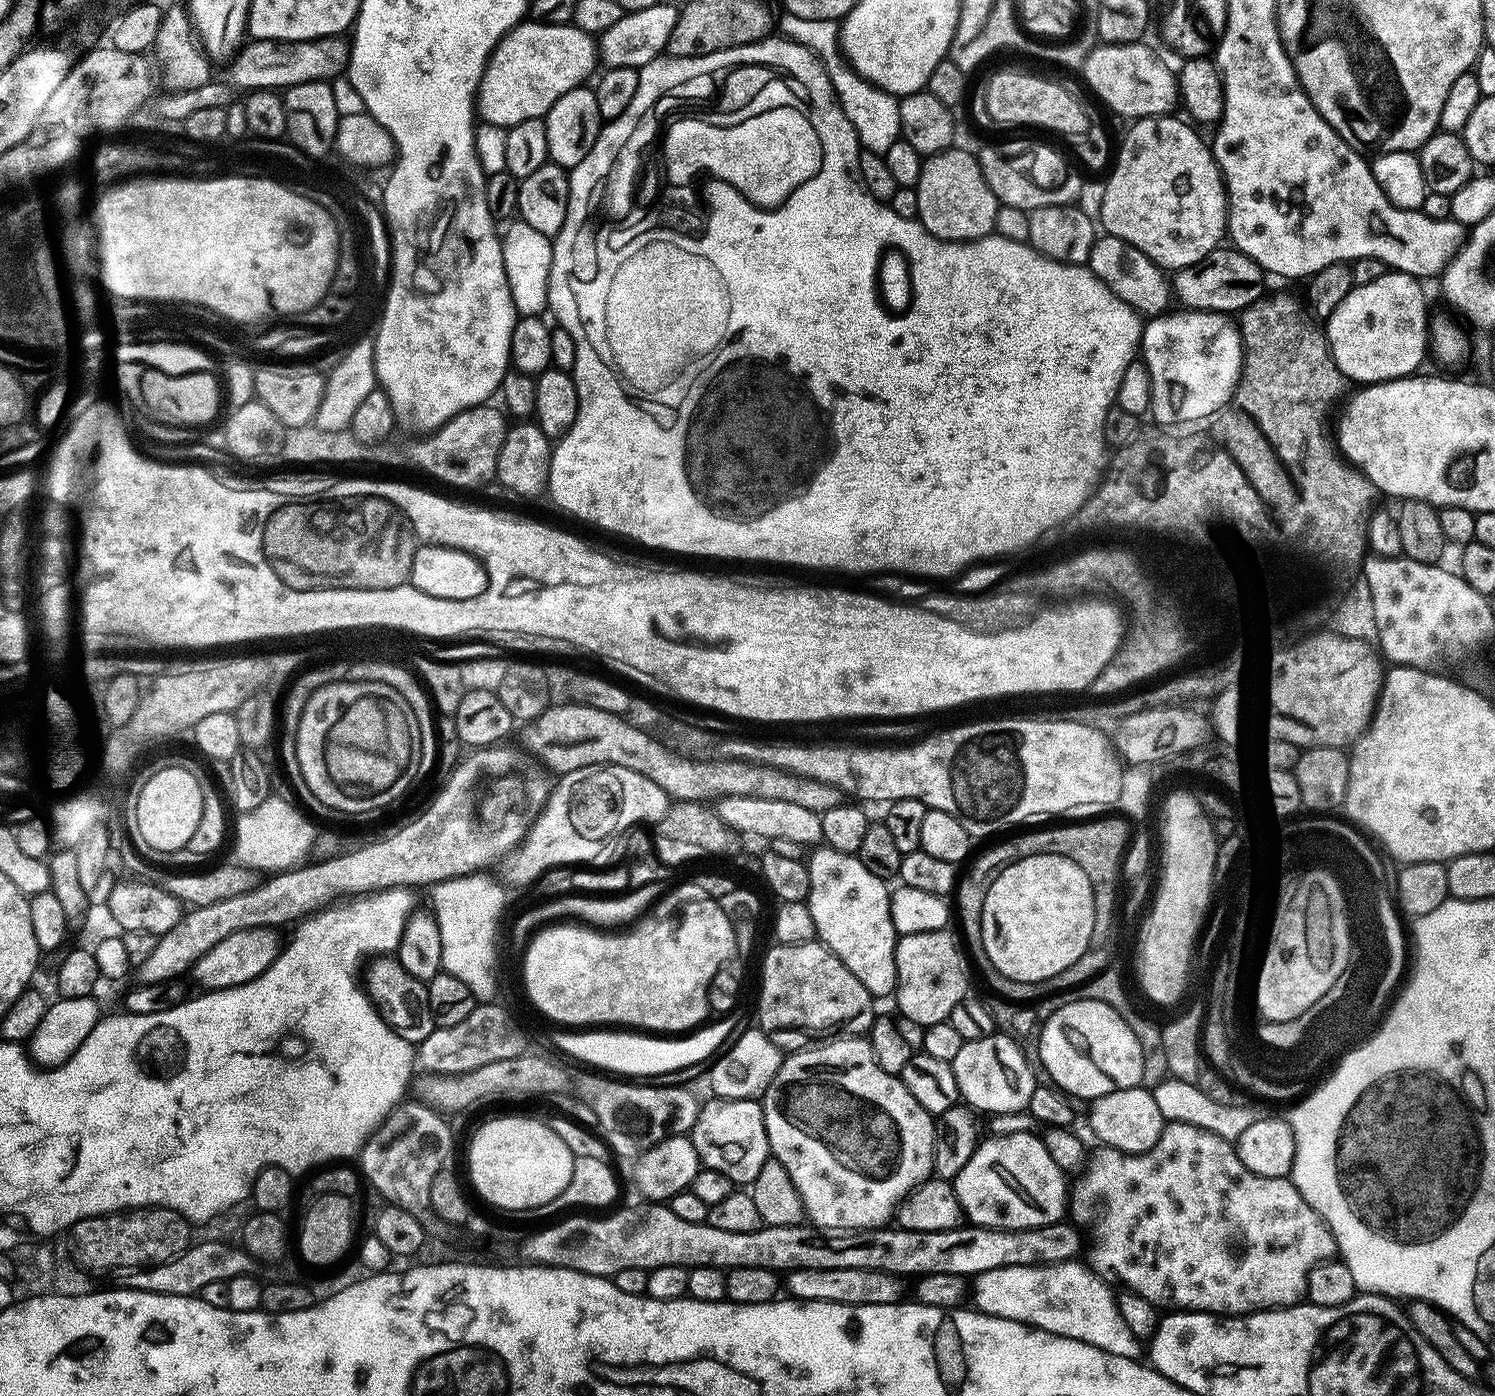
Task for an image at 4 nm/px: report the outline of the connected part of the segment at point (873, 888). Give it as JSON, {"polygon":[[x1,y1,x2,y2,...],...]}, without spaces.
{"polygon":[[827,846,815,851,806,860,812,883,806,903,814,918,819,943,825,944,848,967,873,998,891,997,896,991,898,933,888,909,889,885,870,874,859,855,842,854]]}

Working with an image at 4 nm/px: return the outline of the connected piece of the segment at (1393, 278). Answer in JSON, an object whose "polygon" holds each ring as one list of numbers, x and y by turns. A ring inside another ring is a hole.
{"polygon":[[1385,271,1384,275,1353,287,1326,320,1332,356,1349,381,1379,384,1413,375,1430,348,1430,311,1424,305,1421,281,1408,272]]}

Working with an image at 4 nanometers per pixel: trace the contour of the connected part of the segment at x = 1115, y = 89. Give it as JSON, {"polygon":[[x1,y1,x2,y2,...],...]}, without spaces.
{"polygon":[[1147,43,1104,44,1098,46,1084,60,1084,80,1100,95,1100,100,1120,116,1143,118,1166,116,1178,100,1178,76,1147,48]]}

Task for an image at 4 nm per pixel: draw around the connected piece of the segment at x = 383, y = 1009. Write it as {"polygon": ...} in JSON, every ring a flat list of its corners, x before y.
{"polygon":[[380,954,368,968,368,986,366,996,373,1007,379,1012,389,1026,406,1043,418,1046,436,1029,434,1018,430,1014,430,1002,428,1001,428,985,423,980,414,978,400,964,399,959,388,954]]}

